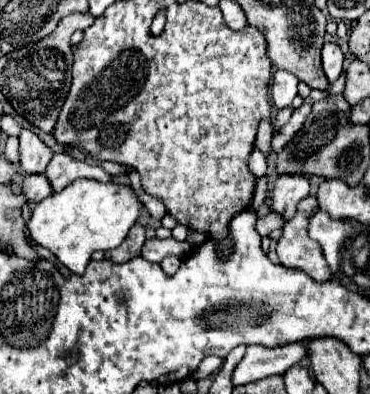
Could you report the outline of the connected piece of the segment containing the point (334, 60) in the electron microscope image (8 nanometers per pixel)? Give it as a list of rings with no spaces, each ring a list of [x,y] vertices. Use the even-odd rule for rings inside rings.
[[[326,43],[322,49],[322,67],[324,67],[324,73],[330,83],[340,77],[342,61],[344,61],[344,55],[342,55],[340,47],[336,43]]]

